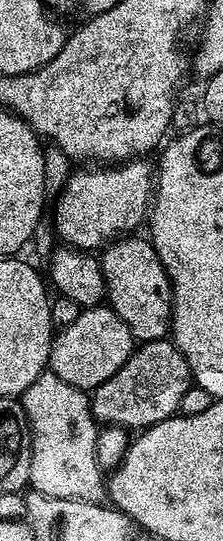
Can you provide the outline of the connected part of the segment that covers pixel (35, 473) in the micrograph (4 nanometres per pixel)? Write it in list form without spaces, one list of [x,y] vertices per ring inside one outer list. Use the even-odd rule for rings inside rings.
[[[46,369],[31,381],[29,388],[19,396],[19,402],[25,410],[29,435],[33,438],[29,487],[47,497],[104,504],[107,479],[95,453],[99,424],[93,418],[90,396]]]

